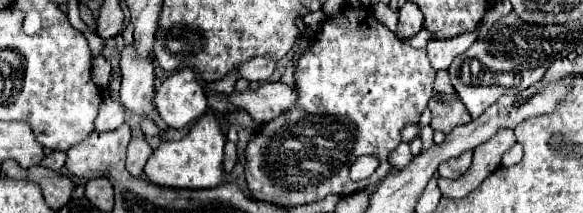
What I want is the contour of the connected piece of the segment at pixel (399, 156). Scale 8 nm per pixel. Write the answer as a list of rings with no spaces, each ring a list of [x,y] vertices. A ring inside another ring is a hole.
[[[400,143],[400,145],[390,153],[390,165],[392,165],[394,169],[398,169],[398,171],[404,169],[404,167],[408,167],[410,161],[412,161],[412,153],[410,153],[408,143]]]

